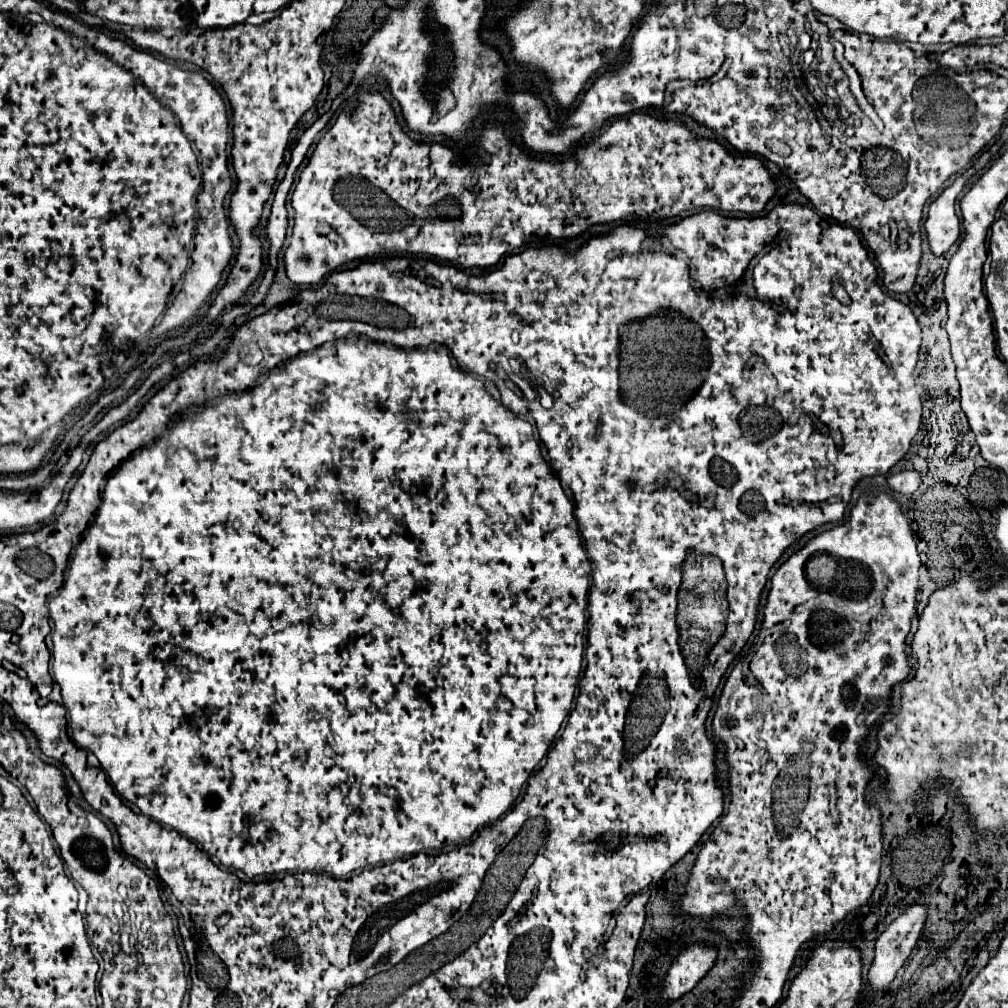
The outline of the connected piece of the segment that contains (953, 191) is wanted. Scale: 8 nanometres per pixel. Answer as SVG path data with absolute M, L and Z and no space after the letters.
M997 142L991 150L983 152L981 158L959 178L955 178L955 182L945 188L929 206L929 214L925 220L925 230L927 230L927 242L931 252L939 258L943 256L959 238L959 218L955 214L955 200L959 196L959 192L963 190L965 182L981 168L987 166L987 162L993 158L993 154L997 154L997 150L1001 148L1001 144Z

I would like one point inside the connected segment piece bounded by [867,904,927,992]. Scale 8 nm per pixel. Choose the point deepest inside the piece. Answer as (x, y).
(893, 947)

